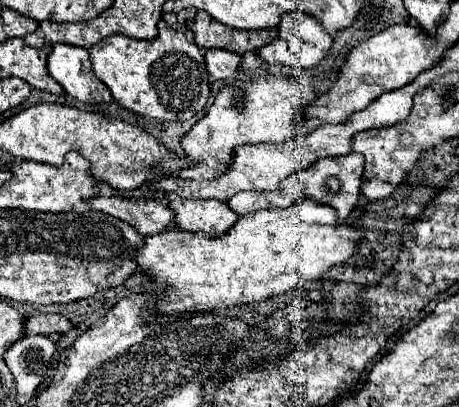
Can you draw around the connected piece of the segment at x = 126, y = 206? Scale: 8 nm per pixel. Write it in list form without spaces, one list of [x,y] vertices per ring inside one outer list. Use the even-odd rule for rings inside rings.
[[[95,196],[95,198],[91,198],[91,208],[111,214],[111,216],[131,224],[143,236],[163,232],[167,228],[167,224],[173,220],[173,210],[159,200]]]

